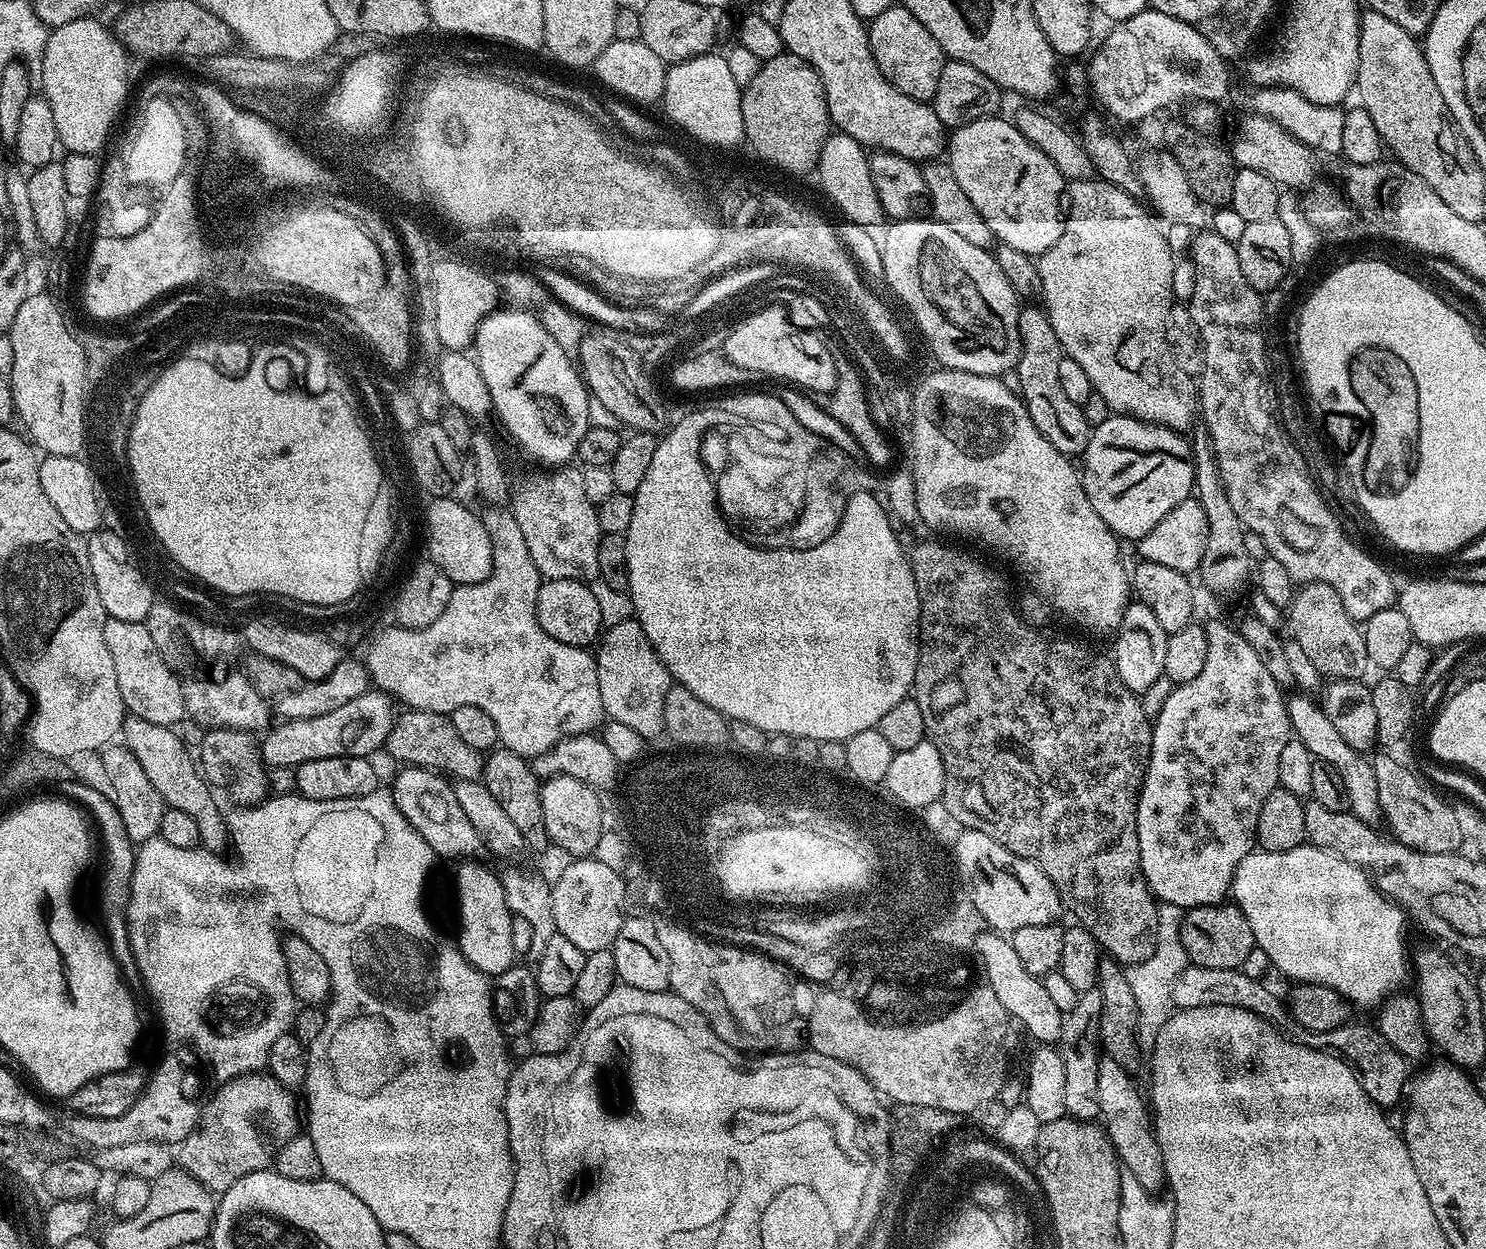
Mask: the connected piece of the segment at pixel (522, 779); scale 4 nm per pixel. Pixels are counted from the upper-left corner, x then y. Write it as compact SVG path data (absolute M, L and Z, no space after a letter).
M503 746L487 753L484 761L484 775L482 782L498 798L502 810L518 826L518 834L522 834L524 848L532 852L544 852L550 848L548 831L546 830L546 818L542 812L542 798L540 797L541 777L536 775L531 763L525 757L514 754Z

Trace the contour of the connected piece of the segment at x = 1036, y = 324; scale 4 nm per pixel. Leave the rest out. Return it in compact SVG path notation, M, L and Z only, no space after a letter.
M1024 306L1020 310L1020 361L1016 363L1014 377L1020 383L1019 395L1024 401L1030 418L1034 418L1034 426L1042 430L1046 442L1054 446L1069 458L1079 457L1092 437L1093 425L1084 417L1085 409L1081 405L1070 402L1062 390L1062 382L1058 379L1058 362L1062 349L1058 342L1058 334L1054 334L1054 326L1050 326L1048 314L1040 306Z

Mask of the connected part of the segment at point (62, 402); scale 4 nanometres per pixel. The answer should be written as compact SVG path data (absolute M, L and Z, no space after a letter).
M33 294L18 306L10 335L14 342L14 366L10 377L12 397L27 439L41 453L50 456L80 456L80 349L76 348L72 337L63 332L60 316L54 315L52 303L37 300Z

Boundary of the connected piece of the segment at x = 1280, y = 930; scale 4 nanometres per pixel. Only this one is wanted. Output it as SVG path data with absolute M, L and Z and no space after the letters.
M1307 842L1294 850L1285 852L1266 852L1253 850L1249 856L1238 862L1236 873L1232 879L1230 889L1231 899L1246 914L1246 922L1250 922L1250 930L1254 930L1256 948L1268 955L1268 960L1280 972L1285 972L1292 982L1305 984L1321 984L1330 986L1336 993L1343 996L1351 1005L1360 1008L1375 1009L1389 995L1396 983L1404 976L1404 924L1406 925L1406 913L1399 904L1393 904L1379 888L1376 887L1371 875L1357 864L1352 864L1346 858L1332 852L1329 848L1318 848Z

